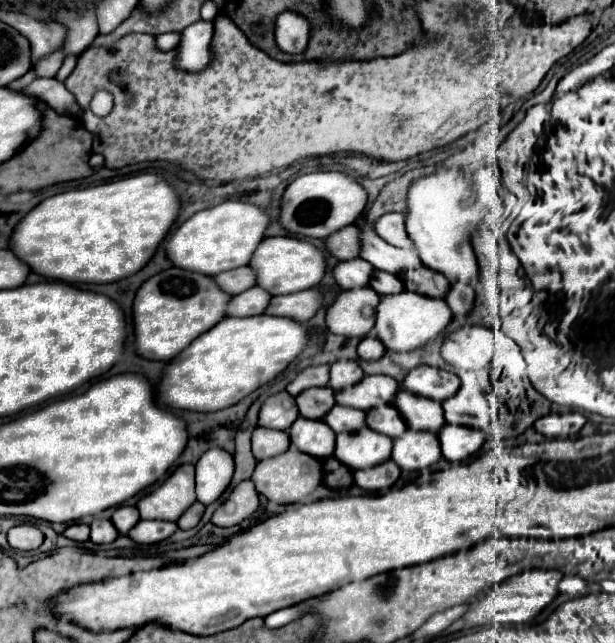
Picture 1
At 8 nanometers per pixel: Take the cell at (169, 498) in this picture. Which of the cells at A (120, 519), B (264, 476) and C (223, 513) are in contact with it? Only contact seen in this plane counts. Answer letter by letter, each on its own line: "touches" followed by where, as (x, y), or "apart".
A: touches (138, 511)
B: apart
C: apart

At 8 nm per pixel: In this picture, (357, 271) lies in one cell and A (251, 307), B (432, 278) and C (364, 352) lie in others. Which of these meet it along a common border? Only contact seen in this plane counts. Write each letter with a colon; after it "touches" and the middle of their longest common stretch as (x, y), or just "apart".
A: apart
B: apart
C: apart

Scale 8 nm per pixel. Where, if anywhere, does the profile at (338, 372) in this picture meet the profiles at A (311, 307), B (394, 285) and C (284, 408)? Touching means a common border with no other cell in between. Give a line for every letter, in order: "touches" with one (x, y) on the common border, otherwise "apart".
A: apart
B: apart
C: apart

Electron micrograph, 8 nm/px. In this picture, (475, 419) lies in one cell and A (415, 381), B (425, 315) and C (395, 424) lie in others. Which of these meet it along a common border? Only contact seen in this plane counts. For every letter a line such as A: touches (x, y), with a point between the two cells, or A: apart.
A: touches (451, 395)
B: apart
C: apart

